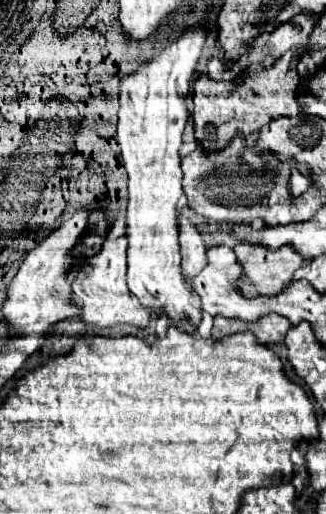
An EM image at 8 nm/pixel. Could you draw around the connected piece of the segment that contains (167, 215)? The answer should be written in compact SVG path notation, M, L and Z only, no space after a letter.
M195 27L181 33L179 39L169 41L153 61L145 63L137 73L121 79L119 87L119 125L117 125L117 143L121 145L123 167L129 175L129 205L127 205L127 283L131 293L139 303L153 311L163 313L171 321L189 321L199 325L203 313L193 305L193 293L189 283L181 275L181 257L179 257L179 239L177 239L177 201L183 195L181 189L181 167L179 167L179 147L183 127L187 123L187 101L193 83L193 73L201 47L205 43L207 29Z

